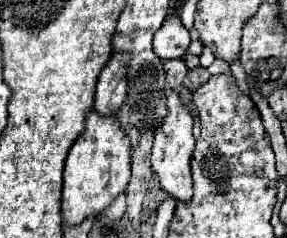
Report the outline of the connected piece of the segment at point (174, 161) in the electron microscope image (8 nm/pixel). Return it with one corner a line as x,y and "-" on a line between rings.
169,59
169,61
163,61
163,71
165,71
165,105
167,105
167,115
163,117
159,129
155,131
151,165
153,165
153,171
159,177
159,187
169,197
173,197
177,203
187,203
193,197
189,161
191,161
191,153
193,153
193,145
195,145
195,137
191,133
193,115
187,111
187,107
179,99
179,89
181,89
183,77
187,75
187,67
185,67
183,59

